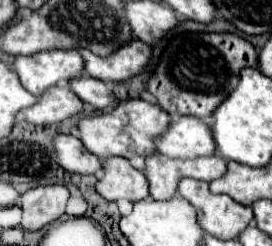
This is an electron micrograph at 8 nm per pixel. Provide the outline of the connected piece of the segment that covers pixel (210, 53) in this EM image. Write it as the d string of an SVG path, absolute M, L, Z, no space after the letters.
M170 32L160 44L160 56L146 90L170 116L210 118L212 110L236 88L240 70L256 66L256 50L238 34L230 32Z

